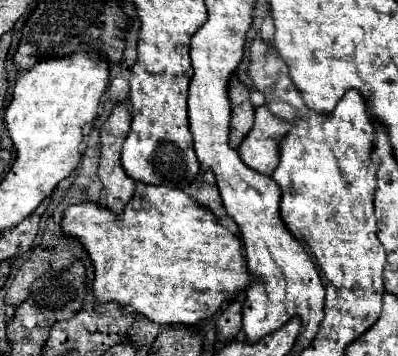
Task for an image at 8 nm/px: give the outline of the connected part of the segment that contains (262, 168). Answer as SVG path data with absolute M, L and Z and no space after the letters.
M267 106L255 108L255 122L239 144L241 160L259 174L271 176L279 164L279 140L289 132L289 124L277 120Z

